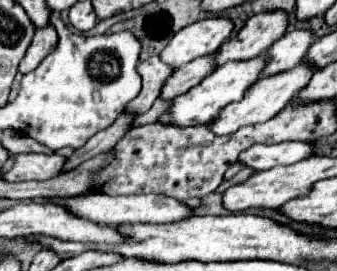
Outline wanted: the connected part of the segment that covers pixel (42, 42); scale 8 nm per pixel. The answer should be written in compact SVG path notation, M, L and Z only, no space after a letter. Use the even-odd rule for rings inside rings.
M51 25L43 27L43 29L35 29L33 41L27 49L27 55L19 63L19 71L21 73L33 71L55 47L57 47L57 31Z

